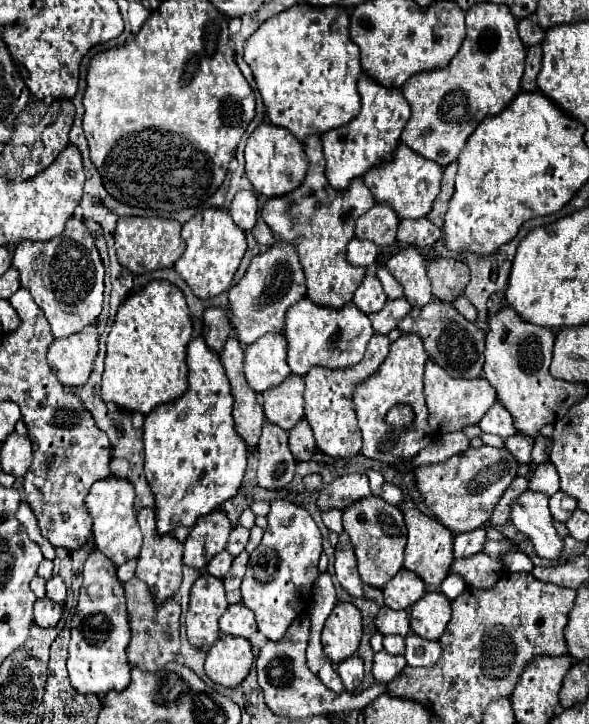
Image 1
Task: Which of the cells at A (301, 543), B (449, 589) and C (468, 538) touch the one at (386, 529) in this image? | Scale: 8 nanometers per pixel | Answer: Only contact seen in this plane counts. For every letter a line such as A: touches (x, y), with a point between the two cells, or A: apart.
A: apart
B: apart
C: apart

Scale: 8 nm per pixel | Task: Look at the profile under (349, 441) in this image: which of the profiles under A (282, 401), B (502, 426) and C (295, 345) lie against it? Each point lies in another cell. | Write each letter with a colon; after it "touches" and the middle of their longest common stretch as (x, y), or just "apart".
A: touches (302, 397)
B: apart
C: touches (342, 367)

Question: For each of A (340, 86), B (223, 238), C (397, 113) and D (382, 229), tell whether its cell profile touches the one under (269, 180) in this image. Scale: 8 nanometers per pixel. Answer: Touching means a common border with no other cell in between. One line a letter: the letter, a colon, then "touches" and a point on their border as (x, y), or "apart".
A: touches (288, 130)
B: apart
C: apart
D: apart

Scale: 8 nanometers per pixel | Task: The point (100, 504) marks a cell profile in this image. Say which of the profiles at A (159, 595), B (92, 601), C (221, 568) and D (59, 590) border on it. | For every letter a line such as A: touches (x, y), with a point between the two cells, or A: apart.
A: touches (141, 533)
B: touches (105, 555)
C: apart
D: apart

